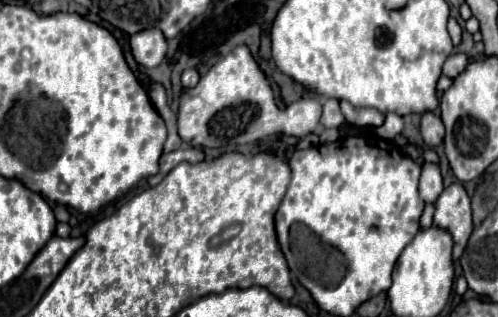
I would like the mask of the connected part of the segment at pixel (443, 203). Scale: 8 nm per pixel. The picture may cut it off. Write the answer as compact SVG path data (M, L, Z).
M452 183L442 191L438 201L434 203L434 227L440 227L452 235L454 251L452 257L458 259L468 243L472 233L472 211L470 211L470 197L460 183Z

